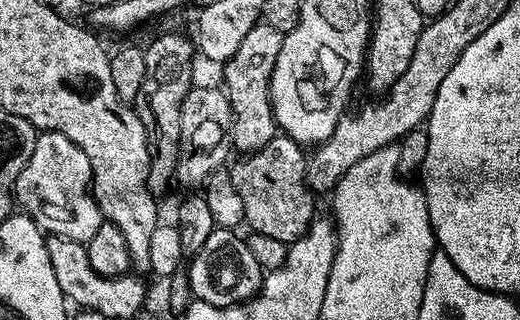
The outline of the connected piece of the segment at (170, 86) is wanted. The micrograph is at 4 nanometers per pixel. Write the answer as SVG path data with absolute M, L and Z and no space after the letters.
M162 34L154 38L146 52L146 79L138 93L136 109L138 119L144 124L148 140L150 167L148 168L148 188L162 196L169 186L175 185L174 173L180 152L180 108L184 96L192 89L190 77L194 74L196 47L189 37L182 34Z

